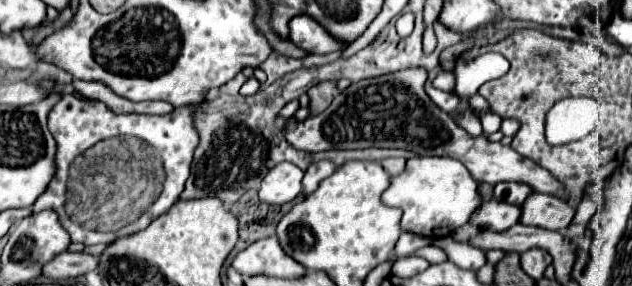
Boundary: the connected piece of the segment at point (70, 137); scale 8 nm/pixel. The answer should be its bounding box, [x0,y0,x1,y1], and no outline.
[32,96,198,246]

